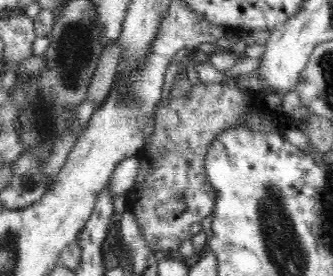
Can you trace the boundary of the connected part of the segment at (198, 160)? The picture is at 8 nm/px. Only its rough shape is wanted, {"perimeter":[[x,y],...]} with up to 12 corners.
{"perimeter":[[181,66],[126,193],[147,247],[175,253],[212,215],[204,159],[235,126],[283,131],[236,82]]}

